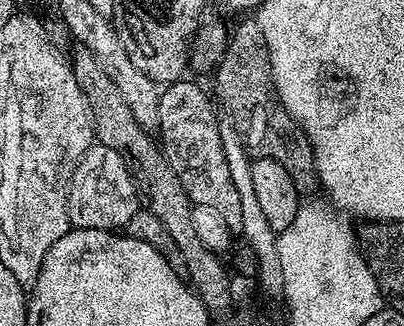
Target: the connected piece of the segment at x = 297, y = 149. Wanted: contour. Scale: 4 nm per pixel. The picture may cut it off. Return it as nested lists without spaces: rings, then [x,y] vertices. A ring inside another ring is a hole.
[[[250,16],[243,17],[239,22],[242,23],[232,30],[226,51],[216,67],[218,75],[214,82],[218,85],[217,101],[226,105],[231,123],[242,122],[240,130],[247,151],[254,158],[271,158],[280,163],[288,171],[288,176],[292,176],[292,184],[296,184],[299,195],[306,196],[313,186],[319,185],[318,171],[314,169],[314,145],[274,91],[270,53],[264,32],[260,32],[260,24]]]

